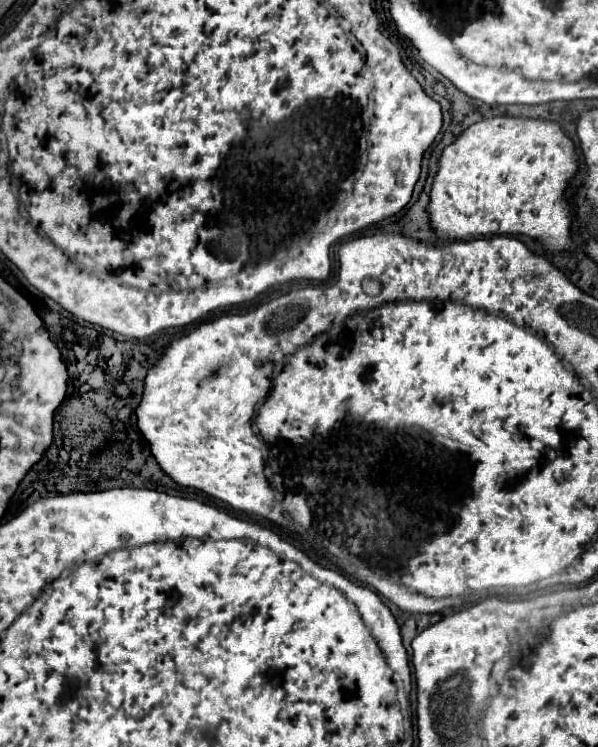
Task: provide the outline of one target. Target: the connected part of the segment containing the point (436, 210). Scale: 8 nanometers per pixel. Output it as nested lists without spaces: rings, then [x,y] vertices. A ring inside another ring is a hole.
[[[491,117],[471,125],[451,145],[447,145],[437,161],[437,175],[429,195],[429,223],[437,237],[447,241],[471,239],[479,235],[527,235],[543,243],[551,253],[573,251],[571,209],[565,191],[577,175],[579,163],[573,141],[555,121],[529,117]]]

